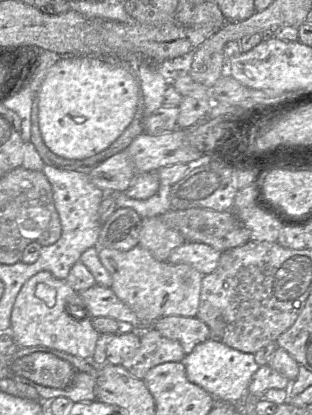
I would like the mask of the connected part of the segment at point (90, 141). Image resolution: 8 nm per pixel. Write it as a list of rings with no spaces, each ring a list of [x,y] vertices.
[[[73,55],[55,63],[38,94],[38,122],[45,145],[56,155],[83,160],[108,148],[131,123],[139,100],[136,77],[118,64]]]

